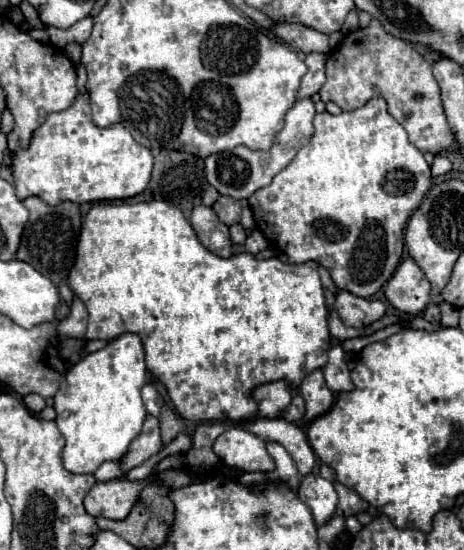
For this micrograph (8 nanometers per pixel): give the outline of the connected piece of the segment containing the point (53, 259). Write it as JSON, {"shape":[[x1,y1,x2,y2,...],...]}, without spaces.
{"shape":[[31,196,23,200,25,208,29,210,29,222,25,224,21,244,17,250,17,260,33,264,39,272,45,272,53,284,59,286,59,282,67,280,69,270,75,264,77,256,77,242,81,232,81,212,79,206,73,202,63,202,59,206,49,206,41,198]]}

